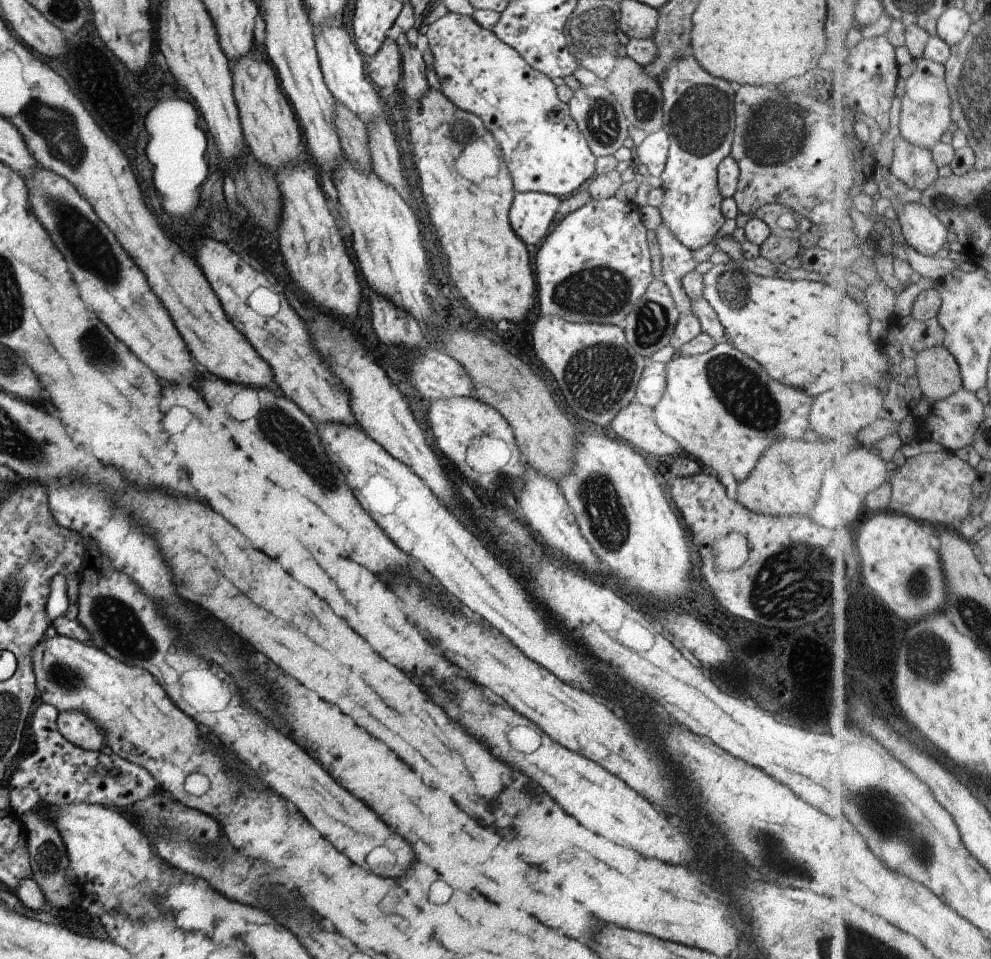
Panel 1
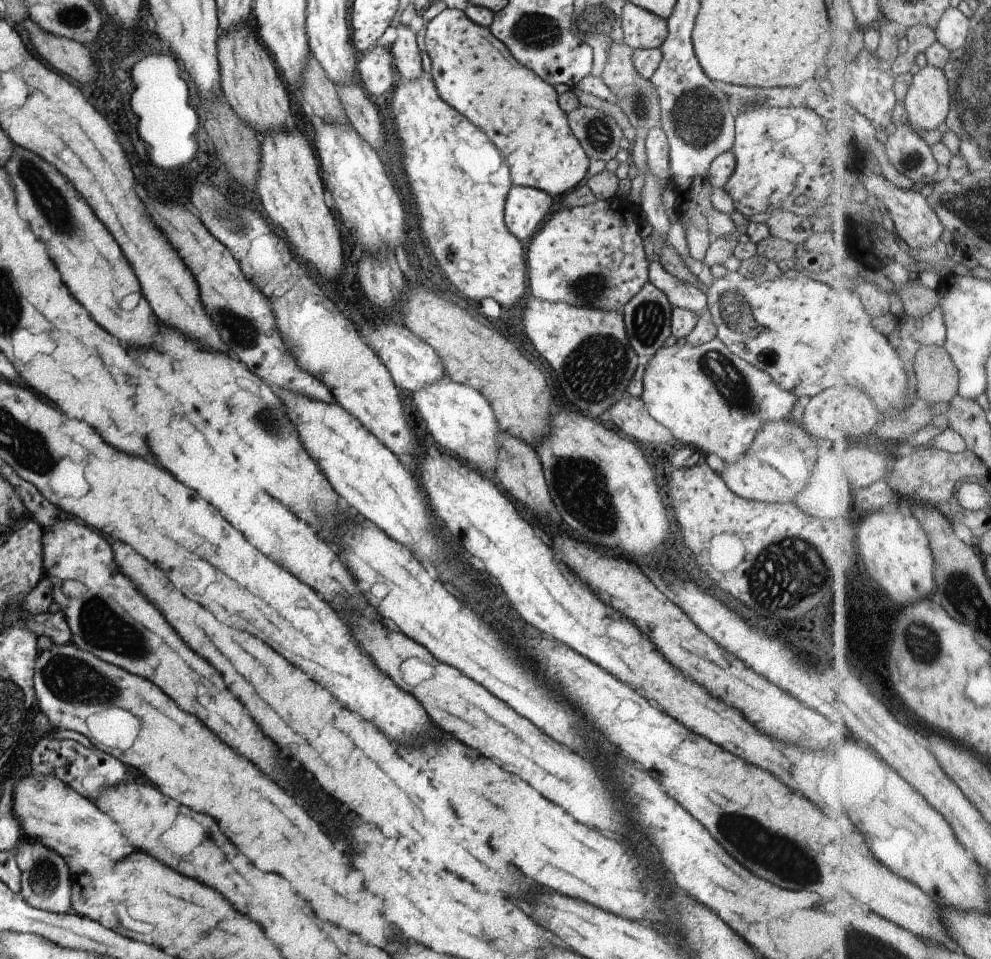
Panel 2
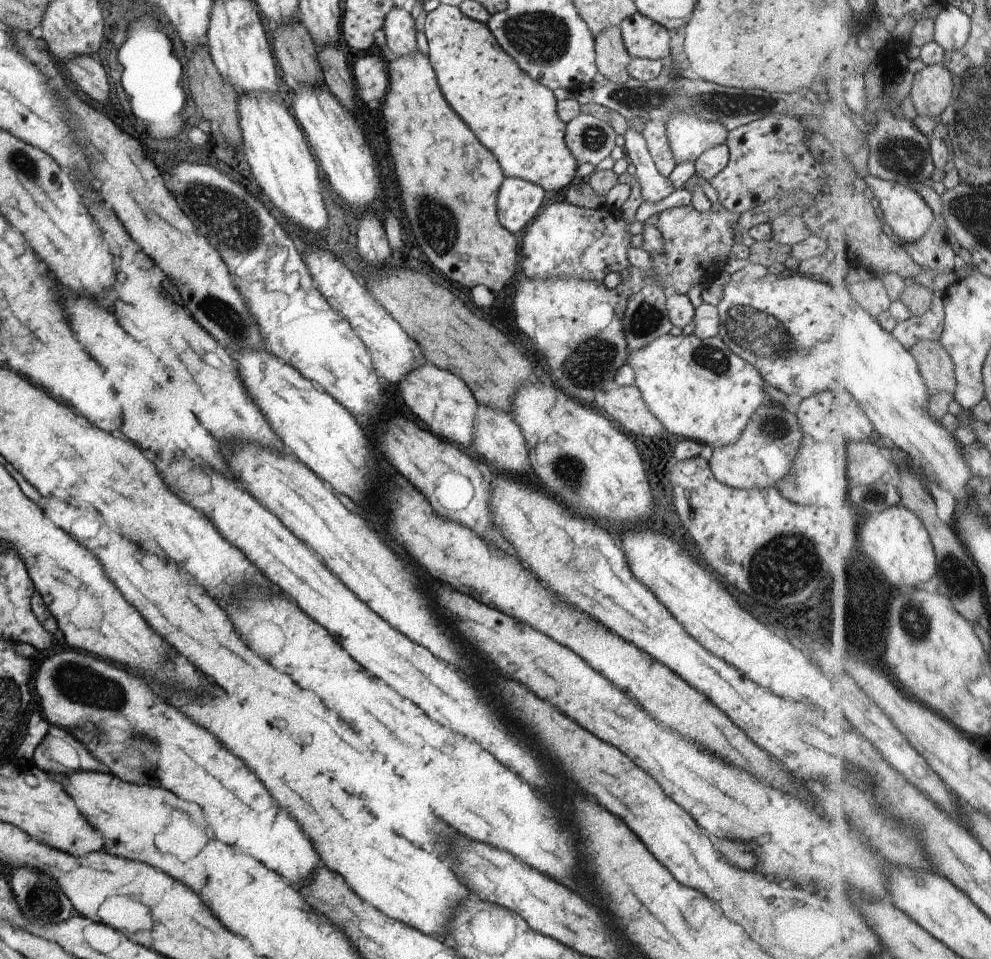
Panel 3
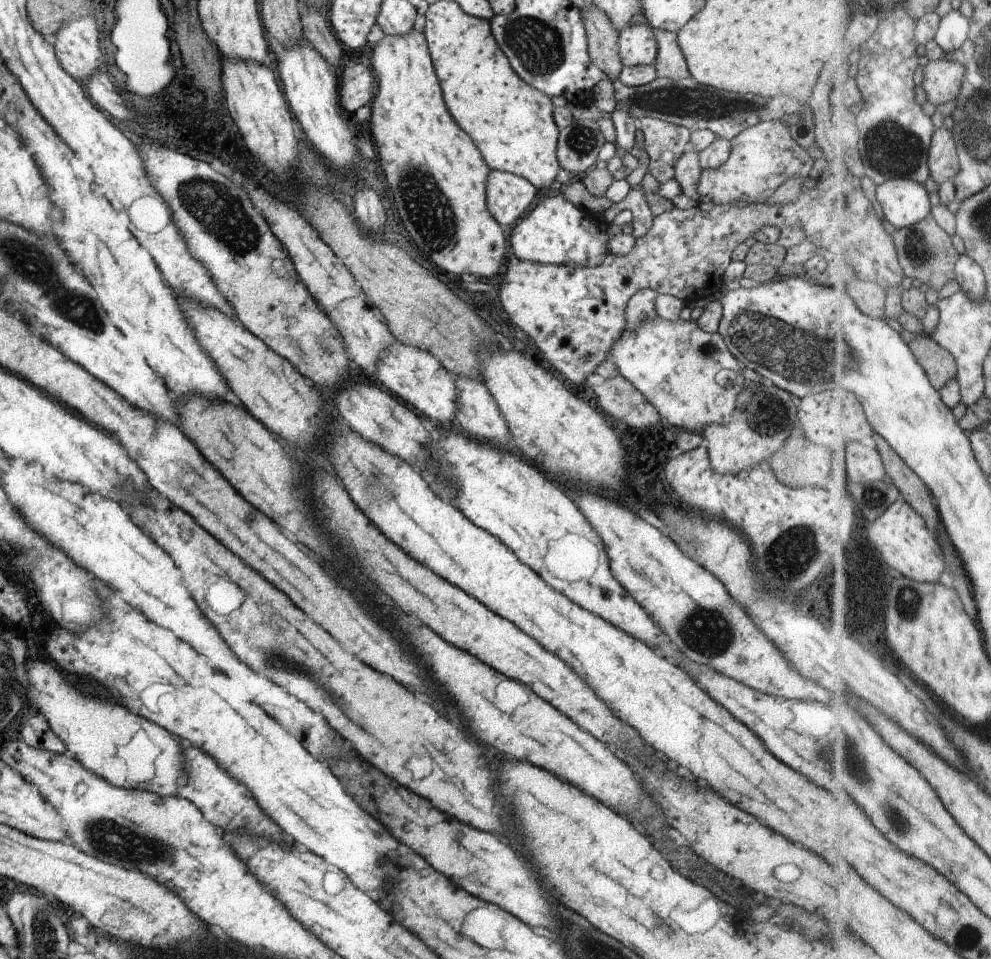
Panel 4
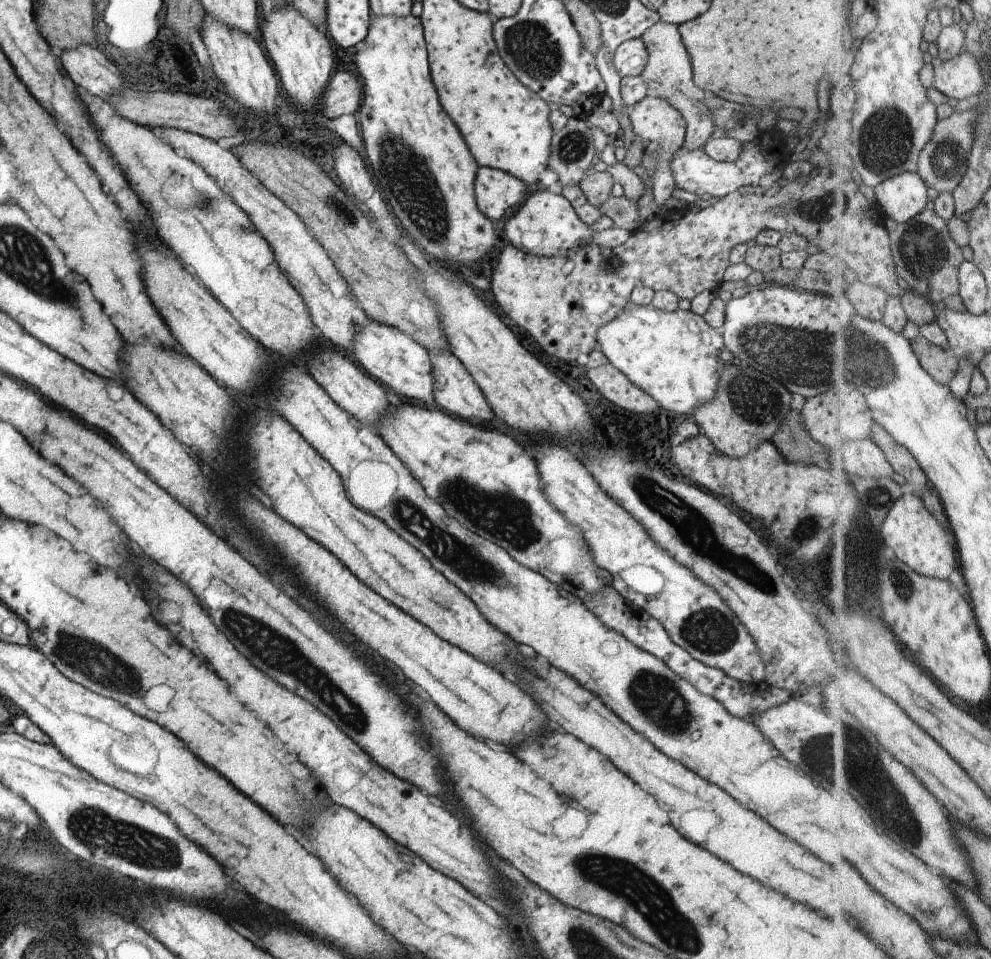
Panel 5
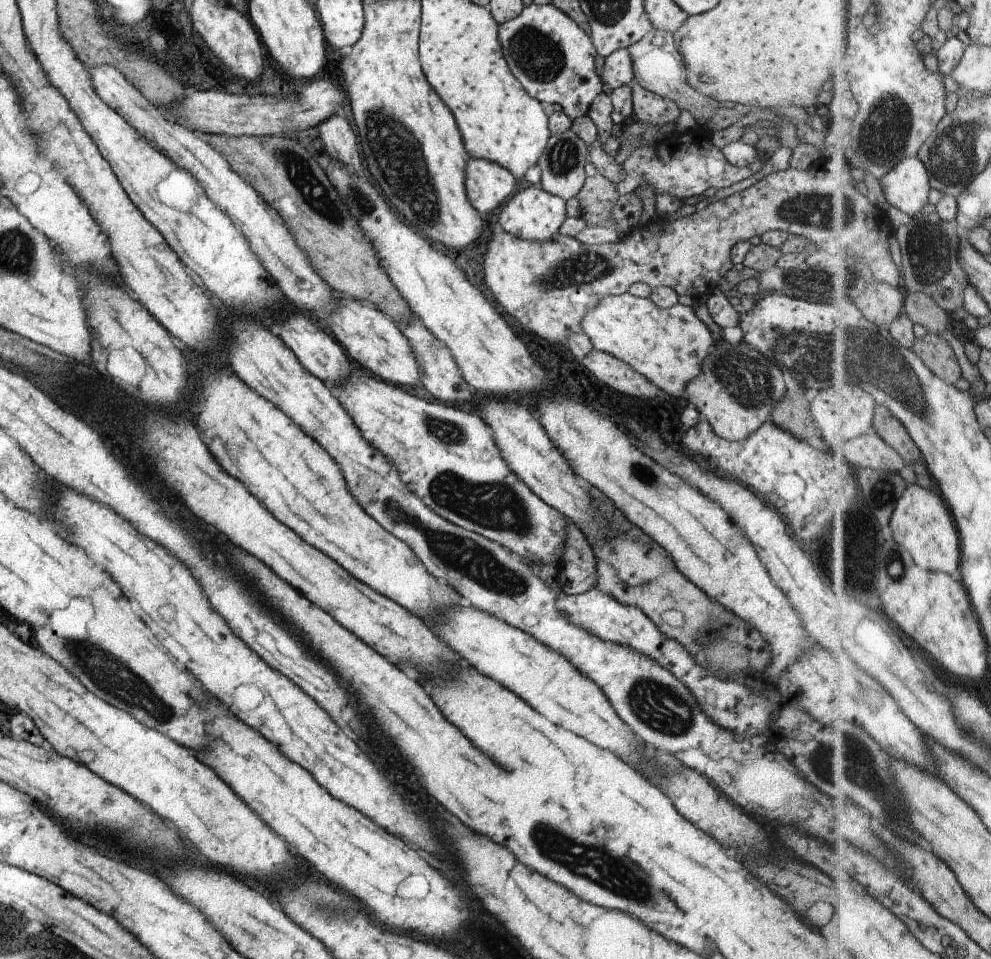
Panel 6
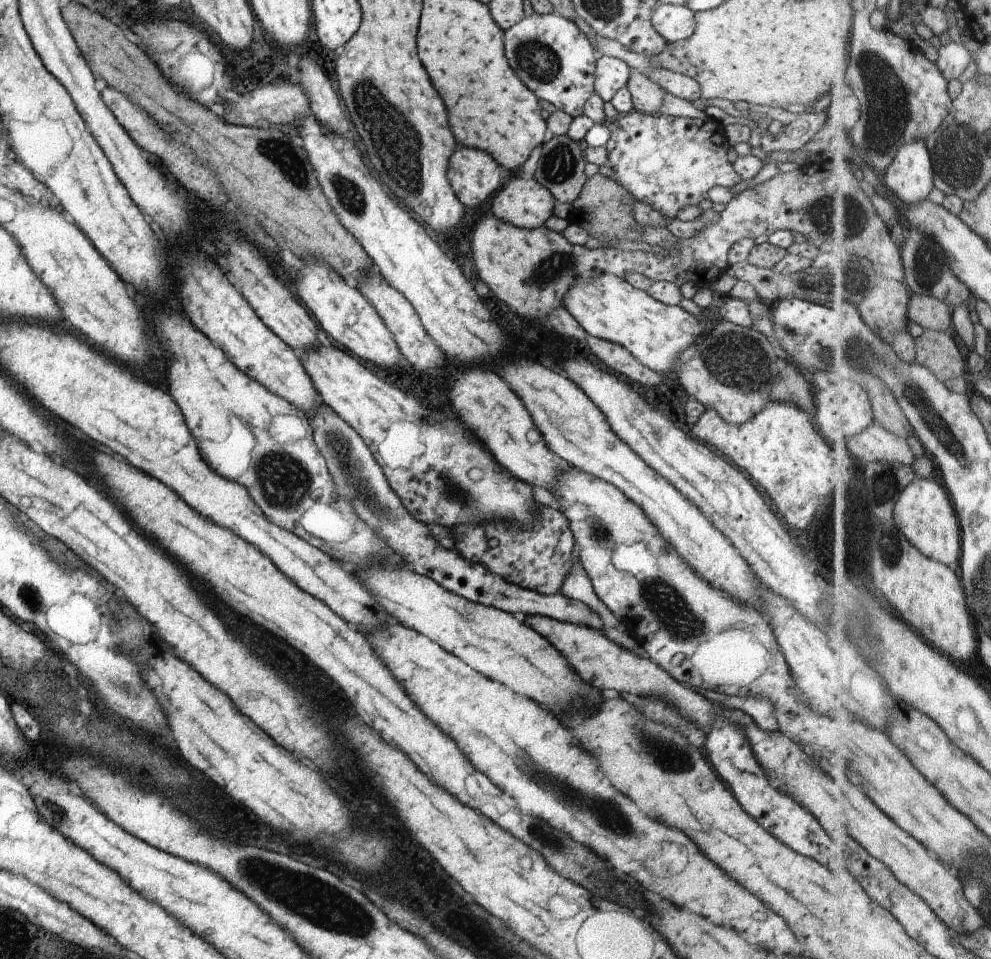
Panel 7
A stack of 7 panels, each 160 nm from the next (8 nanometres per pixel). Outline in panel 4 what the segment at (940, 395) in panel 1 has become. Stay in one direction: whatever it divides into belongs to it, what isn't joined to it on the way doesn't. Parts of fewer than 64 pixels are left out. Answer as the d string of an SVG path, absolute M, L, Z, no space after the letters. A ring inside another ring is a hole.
M932 336L916 337L910 343L919 361L927 368L936 388L942 390L959 376L959 360Z

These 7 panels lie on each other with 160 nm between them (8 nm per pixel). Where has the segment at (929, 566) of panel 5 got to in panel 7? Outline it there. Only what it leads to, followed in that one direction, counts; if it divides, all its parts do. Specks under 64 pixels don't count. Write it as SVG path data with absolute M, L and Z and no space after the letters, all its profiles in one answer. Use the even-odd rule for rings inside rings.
M918 478L904 491L897 508L896 518L900 520L900 526L924 554L946 564L956 564L962 560L964 530L948 485L936 479Z

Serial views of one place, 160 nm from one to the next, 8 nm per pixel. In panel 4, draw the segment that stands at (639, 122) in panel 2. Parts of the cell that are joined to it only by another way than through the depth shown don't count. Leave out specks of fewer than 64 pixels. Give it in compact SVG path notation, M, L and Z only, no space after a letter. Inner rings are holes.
M596 5L582 8L580 14L585 28L590 60L606 74L610 81L615 81L624 67L618 54L617 28L606 13Z

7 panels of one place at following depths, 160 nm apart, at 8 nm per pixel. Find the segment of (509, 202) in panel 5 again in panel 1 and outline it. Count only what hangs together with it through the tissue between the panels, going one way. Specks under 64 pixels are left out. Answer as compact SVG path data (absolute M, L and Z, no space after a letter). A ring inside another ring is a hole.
M515 192L510 208L510 224L514 232L524 240L524 244L538 248L556 222L554 216L561 198L550 193Z

